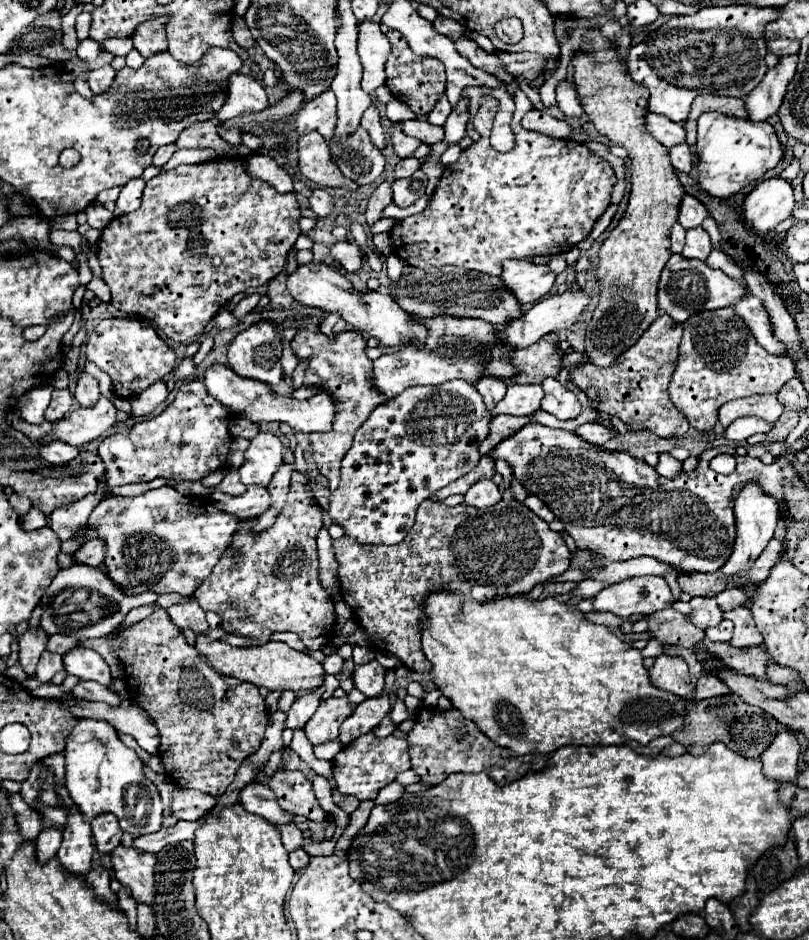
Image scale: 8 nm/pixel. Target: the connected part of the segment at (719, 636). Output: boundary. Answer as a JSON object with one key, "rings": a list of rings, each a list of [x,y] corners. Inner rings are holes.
{"rings":[[[722,621],[722,623],[718,623],[718,625],[714,625],[714,627],[708,627],[706,629],[706,641],[730,641],[730,637],[732,637],[732,621]]]}

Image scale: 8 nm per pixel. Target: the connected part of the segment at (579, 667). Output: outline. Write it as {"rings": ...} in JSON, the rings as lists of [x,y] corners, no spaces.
{"rings":[[[438,589],[424,597],[424,619],[420,623],[420,633],[422,633],[422,651],[432,663],[430,677],[434,685],[440,689],[442,695],[446,695],[452,705],[470,721],[478,725],[478,729],[496,745],[508,749],[514,757],[526,755],[526,753],[552,753],[560,747],[566,745],[588,745],[588,747],[606,747],[606,745],[624,745],[628,741],[638,741],[642,745],[648,745],[652,739],[662,737],[662,735],[672,735],[674,731],[680,731],[684,725],[684,707],[688,705],[684,699],[660,691],[654,687],[648,679],[648,671],[644,669],[642,653],[638,649],[632,649],[630,643],[622,641],[614,633],[608,631],[604,625],[590,623],[582,611],[578,611],[574,605],[560,603],[554,597],[546,599],[526,599],[522,595],[498,595],[494,599],[488,599],[484,603],[474,601],[472,597],[464,597],[458,593],[450,593],[446,589]]]}

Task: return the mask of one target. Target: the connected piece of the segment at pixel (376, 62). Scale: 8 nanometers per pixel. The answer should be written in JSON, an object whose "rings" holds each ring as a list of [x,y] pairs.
{"rings":[[[362,21],[358,33],[358,53],[364,65],[362,75],[362,89],[366,93],[374,91],[376,87],[386,83],[384,63],[390,53],[388,37],[380,31],[380,25],[374,21]]]}

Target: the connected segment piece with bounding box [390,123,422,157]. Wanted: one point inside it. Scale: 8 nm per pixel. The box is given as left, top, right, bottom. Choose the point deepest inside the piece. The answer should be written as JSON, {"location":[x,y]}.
{"location":[403,146]}

